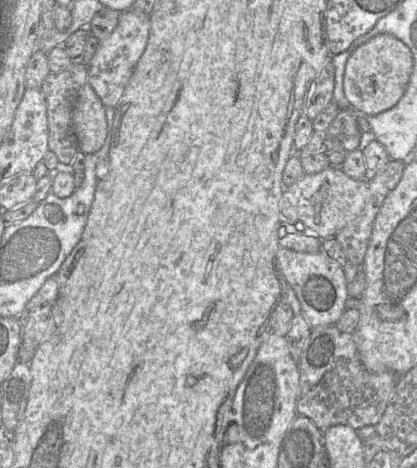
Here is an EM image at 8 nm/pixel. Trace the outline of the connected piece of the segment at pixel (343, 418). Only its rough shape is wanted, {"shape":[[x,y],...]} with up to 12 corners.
{"shape":[[311,329],[297,414],[323,433],[376,425],[398,380],[352,333]]}

